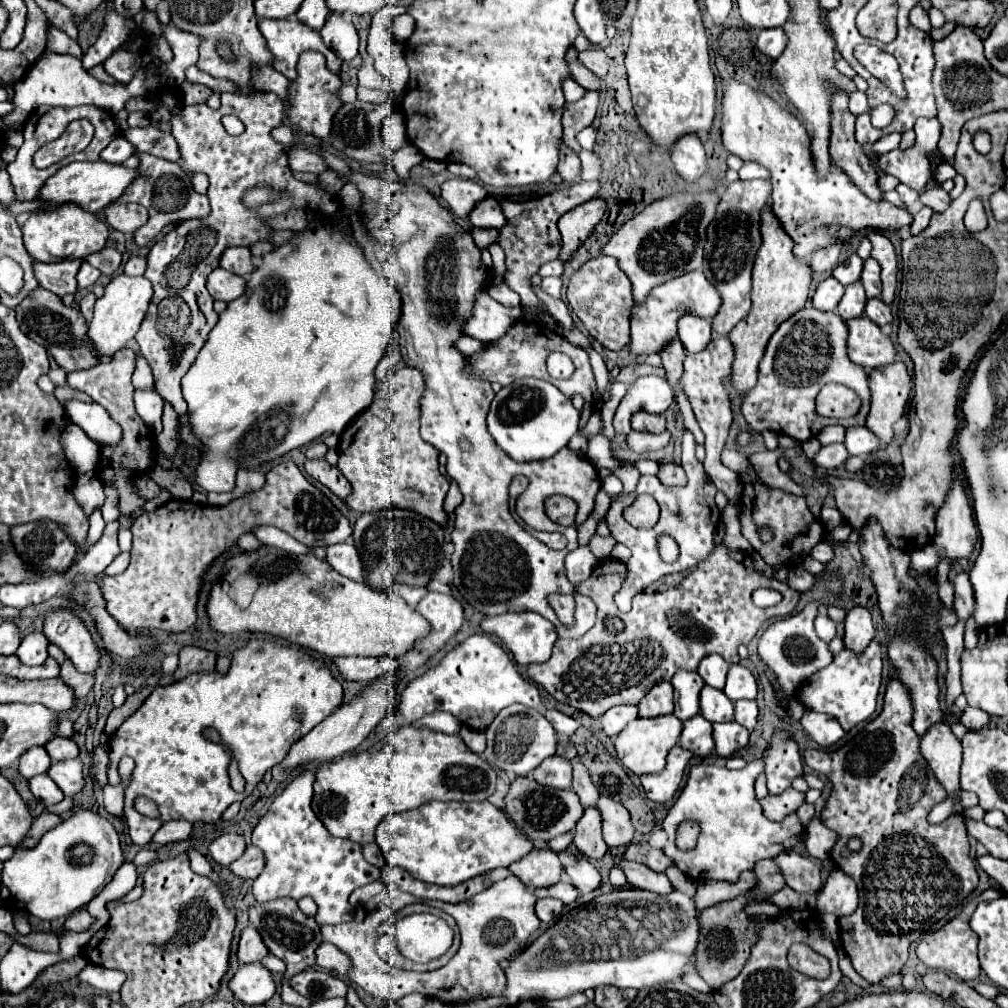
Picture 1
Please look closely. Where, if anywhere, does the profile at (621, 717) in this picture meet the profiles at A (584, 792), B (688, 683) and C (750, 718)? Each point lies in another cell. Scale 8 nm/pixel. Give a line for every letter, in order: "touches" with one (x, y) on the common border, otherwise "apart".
A: apart
B: apart
C: apart

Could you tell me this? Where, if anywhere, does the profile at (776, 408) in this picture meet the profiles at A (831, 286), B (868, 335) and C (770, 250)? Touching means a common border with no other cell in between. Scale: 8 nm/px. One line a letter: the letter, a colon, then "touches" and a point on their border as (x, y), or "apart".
A: touches (823, 310)
B: touches (847, 350)
C: touches (766, 348)

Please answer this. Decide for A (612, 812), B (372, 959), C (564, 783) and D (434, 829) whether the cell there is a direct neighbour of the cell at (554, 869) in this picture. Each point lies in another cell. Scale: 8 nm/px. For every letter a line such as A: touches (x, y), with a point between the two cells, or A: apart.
A: apart
B: touches (522, 881)
C: apart
D: touches (521, 857)

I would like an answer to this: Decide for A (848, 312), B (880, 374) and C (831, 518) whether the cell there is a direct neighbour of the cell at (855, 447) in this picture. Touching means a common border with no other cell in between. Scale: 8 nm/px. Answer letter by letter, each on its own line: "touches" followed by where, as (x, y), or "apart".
A: apart
B: touches (869, 429)
C: apart

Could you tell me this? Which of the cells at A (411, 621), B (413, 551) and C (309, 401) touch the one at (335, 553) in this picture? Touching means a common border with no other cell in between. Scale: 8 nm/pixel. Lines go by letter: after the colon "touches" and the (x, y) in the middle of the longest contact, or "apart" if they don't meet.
A: touches (342, 574)
B: touches (360, 559)
C: apart

